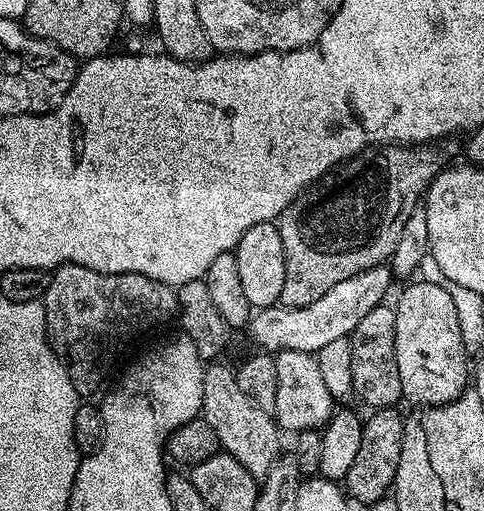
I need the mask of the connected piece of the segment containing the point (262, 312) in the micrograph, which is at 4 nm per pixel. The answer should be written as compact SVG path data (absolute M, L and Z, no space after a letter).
M380 265L370 267L368 271L357 273L345 281L337 281L325 297L313 301L308 307L285 307L276 305L256 310L249 320L251 339L256 343L256 348L267 353L280 351L309 351L318 353L325 349L332 341L346 339L357 329L361 317L371 312L374 307L380 306L387 295L387 290L393 282L390 266Z

